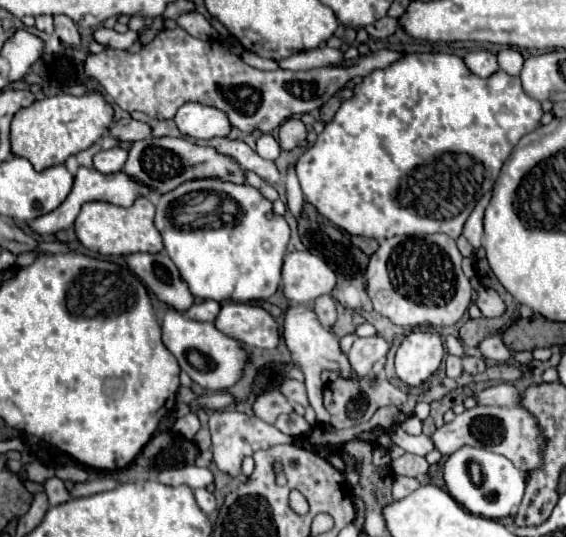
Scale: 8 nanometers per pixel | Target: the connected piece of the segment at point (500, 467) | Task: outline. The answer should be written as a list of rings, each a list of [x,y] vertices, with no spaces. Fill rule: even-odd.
[[[463,445],[447,457],[447,461],[443,465],[443,479],[445,479],[449,495],[455,497],[455,501],[459,501],[467,511],[481,515],[481,517],[489,517],[489,519],[501,519],[501,517],[513,515],[517,511],[517,507],[521,505],[523,489],[525,489],[523,471],[519,471],[507,457],[503,457],[499,453],[491,453],[487,449],[471,447],[471,445]],[[469,459],[477,461],[481,467],[479,485],[475,485],[469,477],[469,471],[467,471]]]

